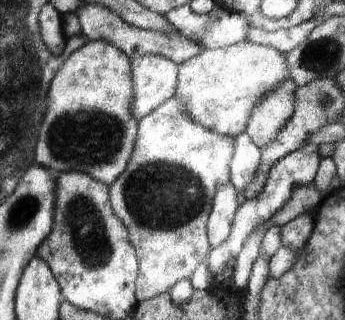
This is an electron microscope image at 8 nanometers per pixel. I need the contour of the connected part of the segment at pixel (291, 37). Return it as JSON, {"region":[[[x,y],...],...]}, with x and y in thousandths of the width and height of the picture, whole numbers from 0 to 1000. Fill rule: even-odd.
{"region":[[[901,56],[890,69],[870,72],[841,91],[806,91],[806,97],[771,97],[765,88],[730,81],[716,106],[716,128],[733,128],[751,141],[800,153],[812,169],[829,172],[852,147],[887,125],[887,113],[901,109],[904,97],[919,84],[925,63]]]}

